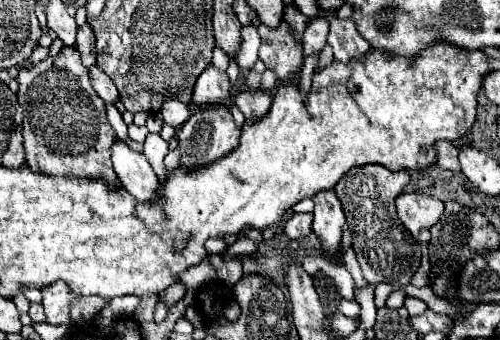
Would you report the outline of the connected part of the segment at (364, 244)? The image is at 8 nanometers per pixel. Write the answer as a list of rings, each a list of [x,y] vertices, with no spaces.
[[[364,164],[352,168],[334,188],[344,206],[346,222],[352,232],[352,248],[370,284],[378,282],[408,284],[412,274],[420,266],[420,248],[416,244],[416,238],[410,232],[406,232],[402,222],[398,222],[394,208],[394,200],[408,184],[408,180],[410,180],[408,170],[394,172],[380,164]]]

